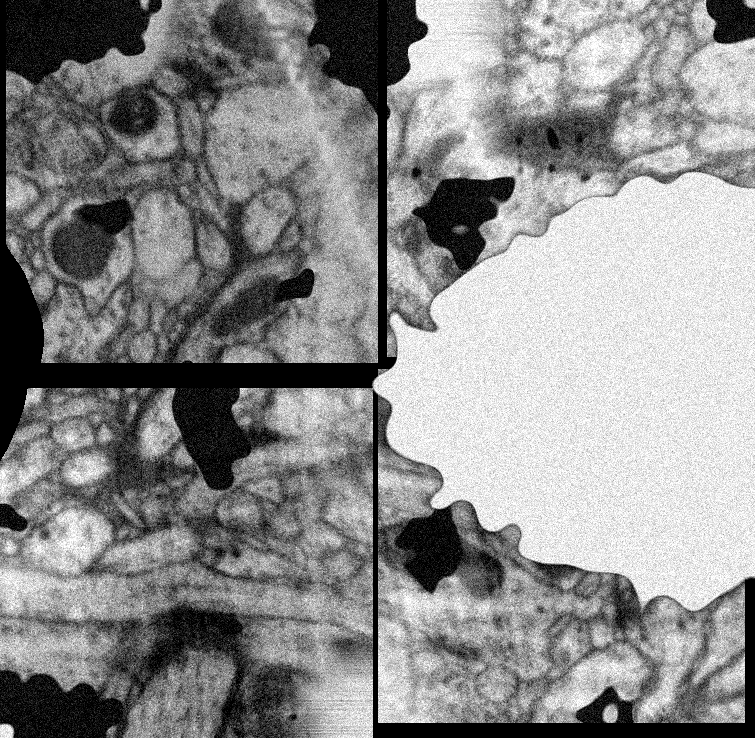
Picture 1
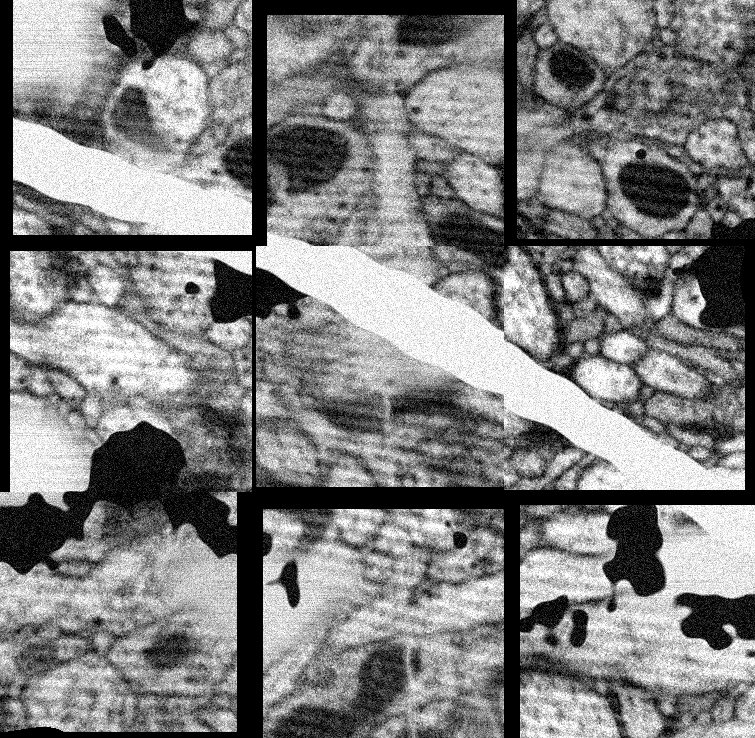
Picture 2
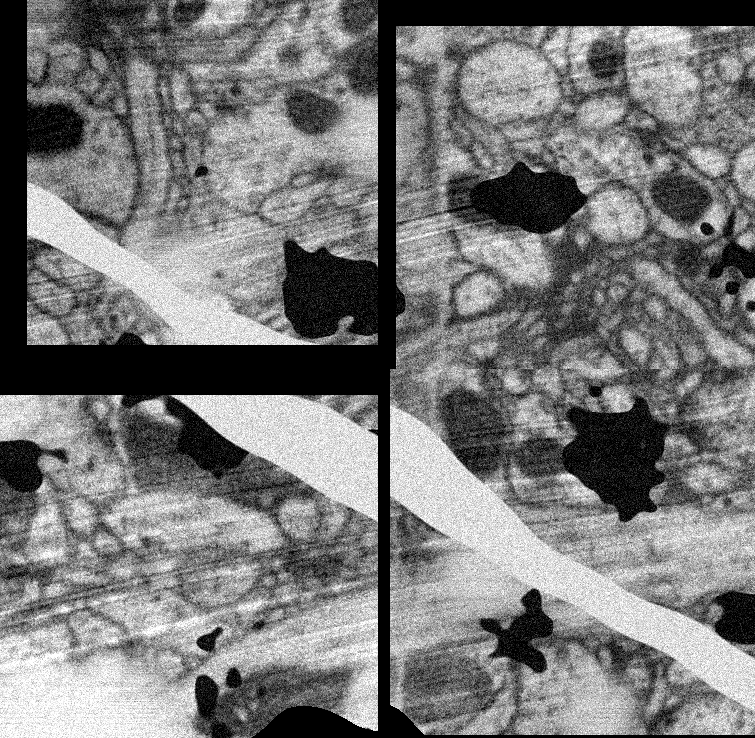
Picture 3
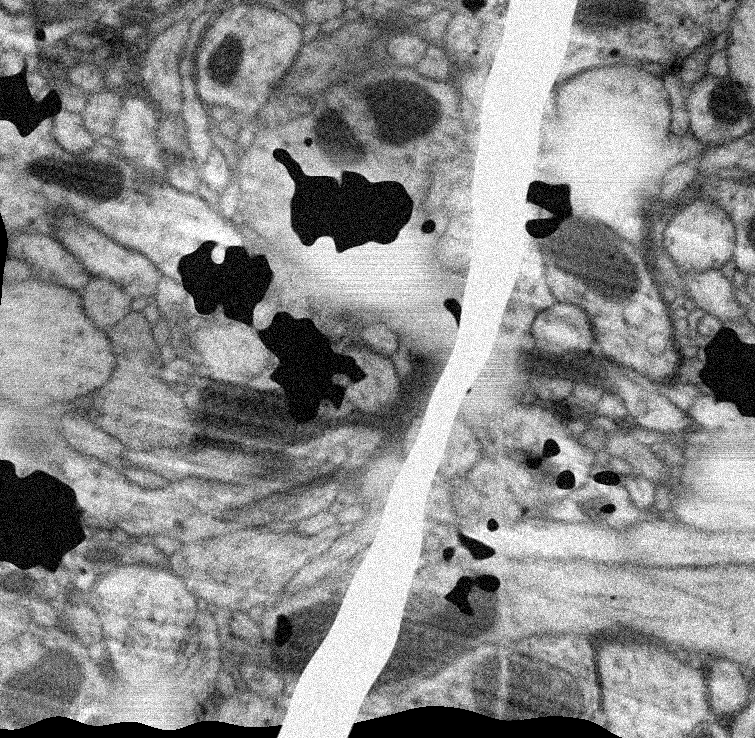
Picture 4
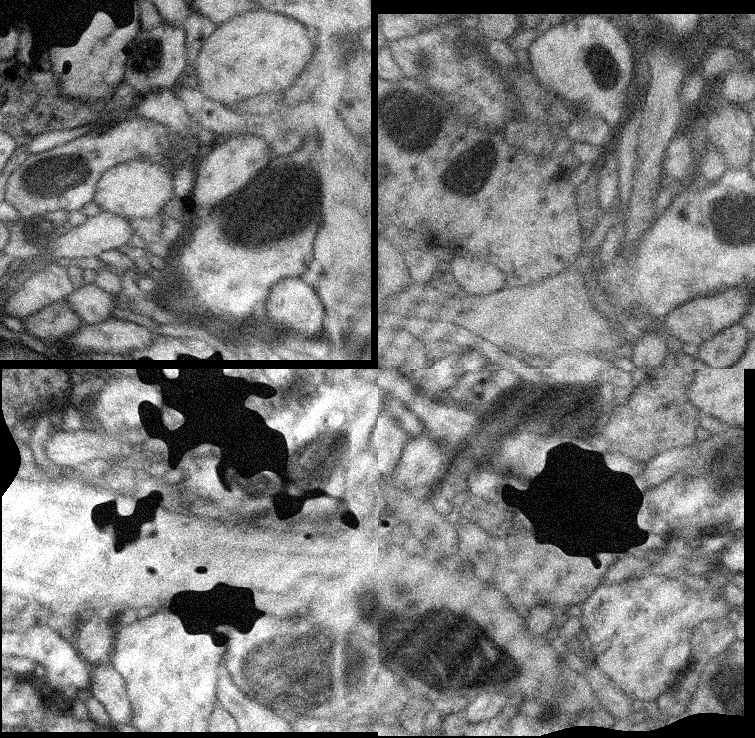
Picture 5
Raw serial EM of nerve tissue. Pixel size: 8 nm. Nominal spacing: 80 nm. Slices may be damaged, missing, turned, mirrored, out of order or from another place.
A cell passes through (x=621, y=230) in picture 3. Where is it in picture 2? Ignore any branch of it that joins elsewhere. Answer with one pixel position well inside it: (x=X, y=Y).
(x=574, y=184)

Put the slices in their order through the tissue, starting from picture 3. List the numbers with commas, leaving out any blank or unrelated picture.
3, 5, 4, 2, 1

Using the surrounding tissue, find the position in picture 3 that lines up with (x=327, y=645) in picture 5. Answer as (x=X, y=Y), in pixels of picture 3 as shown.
(x=411, y=666)

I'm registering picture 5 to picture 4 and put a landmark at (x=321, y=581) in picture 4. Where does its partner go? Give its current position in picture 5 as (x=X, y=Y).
(x=455, y=584)

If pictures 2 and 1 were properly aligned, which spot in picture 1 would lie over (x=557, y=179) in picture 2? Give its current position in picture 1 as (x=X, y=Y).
(x=178, y=242)

